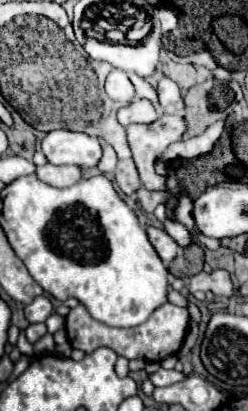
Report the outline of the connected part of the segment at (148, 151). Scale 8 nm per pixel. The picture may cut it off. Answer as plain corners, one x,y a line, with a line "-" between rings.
165,113
161,119
149,125
127,127
127,139
145,189
166,190
166,178
155,172
155,157
159,157
171,143
181,141
185,131
187,131
187,121
181,115
171,115
171,113

